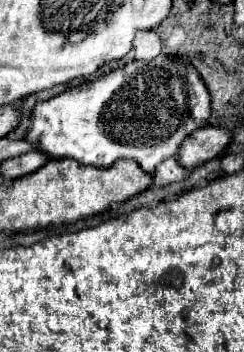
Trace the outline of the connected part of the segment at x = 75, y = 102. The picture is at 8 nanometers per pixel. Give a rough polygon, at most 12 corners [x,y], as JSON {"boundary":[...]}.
{"boundary":[[161,53],[37,103],[27,141],[153,173],[207,125],[187,57]]}

